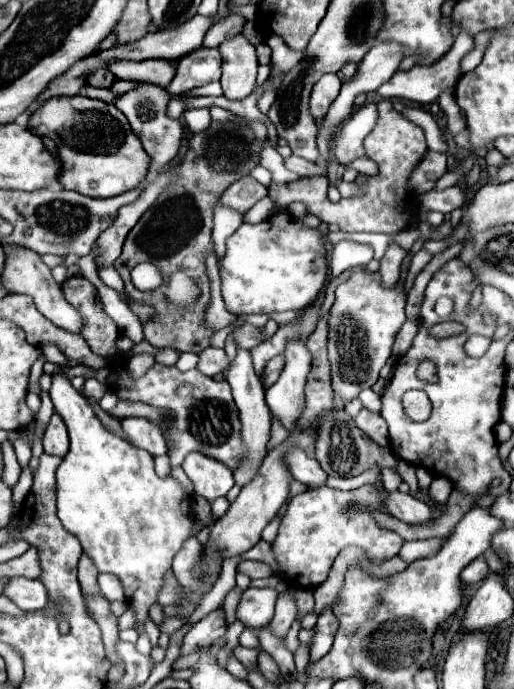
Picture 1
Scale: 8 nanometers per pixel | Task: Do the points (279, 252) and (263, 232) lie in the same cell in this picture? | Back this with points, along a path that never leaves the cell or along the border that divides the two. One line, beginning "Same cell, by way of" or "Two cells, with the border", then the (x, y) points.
Same cell, by way of (269, 244)

